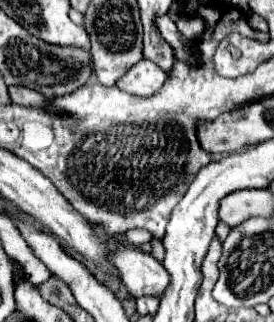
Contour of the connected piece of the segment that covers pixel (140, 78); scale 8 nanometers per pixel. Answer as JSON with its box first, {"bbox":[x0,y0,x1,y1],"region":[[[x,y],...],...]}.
{"bbox":[118,60,166,96],"region":[[[142,60],[118,80],[118,88],[134,96],[152,96],[160,90],[164,82],[166,74],[154,62]]]}

